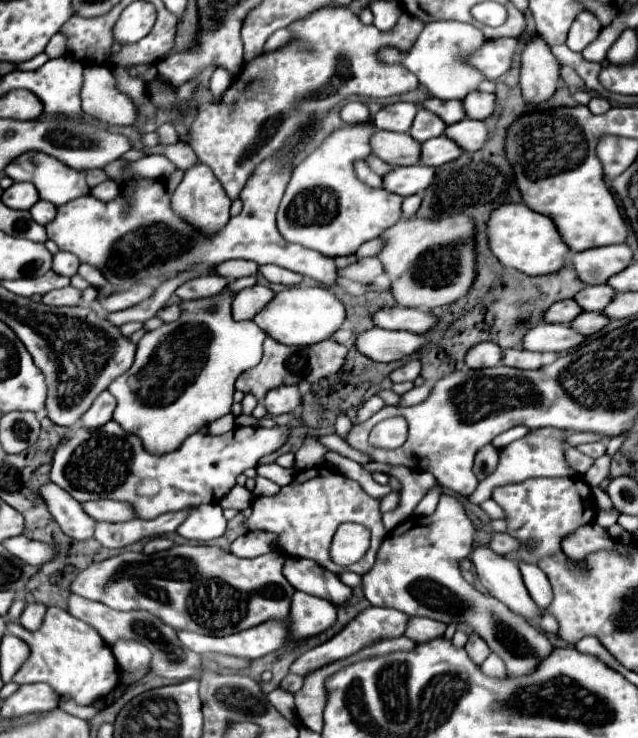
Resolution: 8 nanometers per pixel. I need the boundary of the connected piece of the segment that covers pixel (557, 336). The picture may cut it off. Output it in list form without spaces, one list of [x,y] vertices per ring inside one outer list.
[[[542,322],[524,336],[522,348],[536,352],[568,352],[570,348],[580,346],[584,340],[586,336],[576,332],[568,324]]]

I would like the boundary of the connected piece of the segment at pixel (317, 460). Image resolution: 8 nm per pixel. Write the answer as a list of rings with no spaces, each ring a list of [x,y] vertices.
[[[307,436],[302,442],[302,448],[296,452],[296,470],[308,470],[316,466],[324,466],[324,456],[328,448],[322,446],[315,437]]]

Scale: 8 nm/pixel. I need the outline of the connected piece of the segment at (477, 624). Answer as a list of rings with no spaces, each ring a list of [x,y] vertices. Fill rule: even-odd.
[[[442,494],[432,516],[412,514],[384,538],[372,570],[362,574],[360,588],[372,606],[396,608],[408,616],[424,616],[444,624],[466,622],[486,640],[490,650],[504,660],[510,676],[528,674],[536,668],[540,658],[550,654],[554,646],[542,630],[530,626],[500,600],[478,592],[462,578],[460,560],[470,554],[472,540],[474,526],[464,514],[462,502],[450,494]],[[416,556],[418,560],[414,560]],[[410,562],[416,564],[410,568]]]

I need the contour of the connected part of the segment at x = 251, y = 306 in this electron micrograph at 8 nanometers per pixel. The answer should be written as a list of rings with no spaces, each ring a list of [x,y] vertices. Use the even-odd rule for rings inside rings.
[[[260,284],[238,292],[232,302],[234,320],[254,320],[256,314],[260,314],[266,308],[266,304],[274,298],[274,294],[274,290]]]

